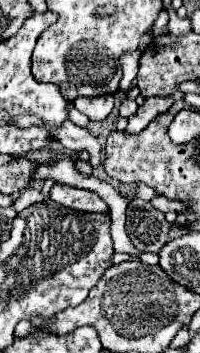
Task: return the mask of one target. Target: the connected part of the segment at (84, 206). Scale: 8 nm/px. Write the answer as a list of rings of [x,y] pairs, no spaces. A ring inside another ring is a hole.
[[[54,185],[50,191],[50,199],[60,203],[62,207],[80,211],[80,213],[108,213],[108,205],[92,191],[68,187],[68,185]]]

